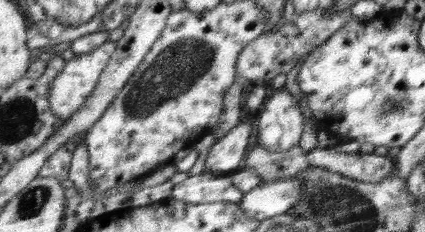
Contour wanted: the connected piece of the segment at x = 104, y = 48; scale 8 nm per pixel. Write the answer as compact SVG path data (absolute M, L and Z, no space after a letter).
M108 40L105 44L95 48L95 50L87 54L75 55L75 57L66 62L64 70L55 77L50 88L50 109L54 115L65 121L75 115L87 103L88 96L91 96L92 92L96 90L101 74L106 70L115 50L116 42Z

